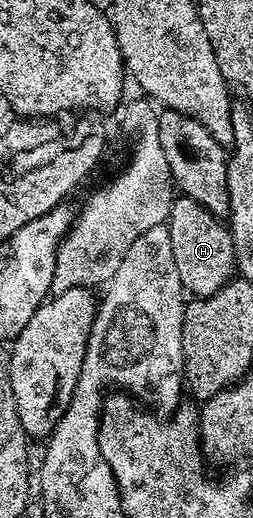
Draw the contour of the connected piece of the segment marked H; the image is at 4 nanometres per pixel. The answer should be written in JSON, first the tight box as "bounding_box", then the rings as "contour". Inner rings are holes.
{"bounding_box":[166,196,237,298],"contour":[[[183,196],[173,197],[166,225],[170,232],[170,249],[174,251],[174,268],[178,268],[178,276],[189,295],[202,298],[210,296],[214,292],[218,292],[218,288],[231,282],[237,273],[236,249],[232,231],[225,223],[223,226],[220,222],[223,221],[217,215],[211,214],[202,204],[198,204],[198,200]]]}

